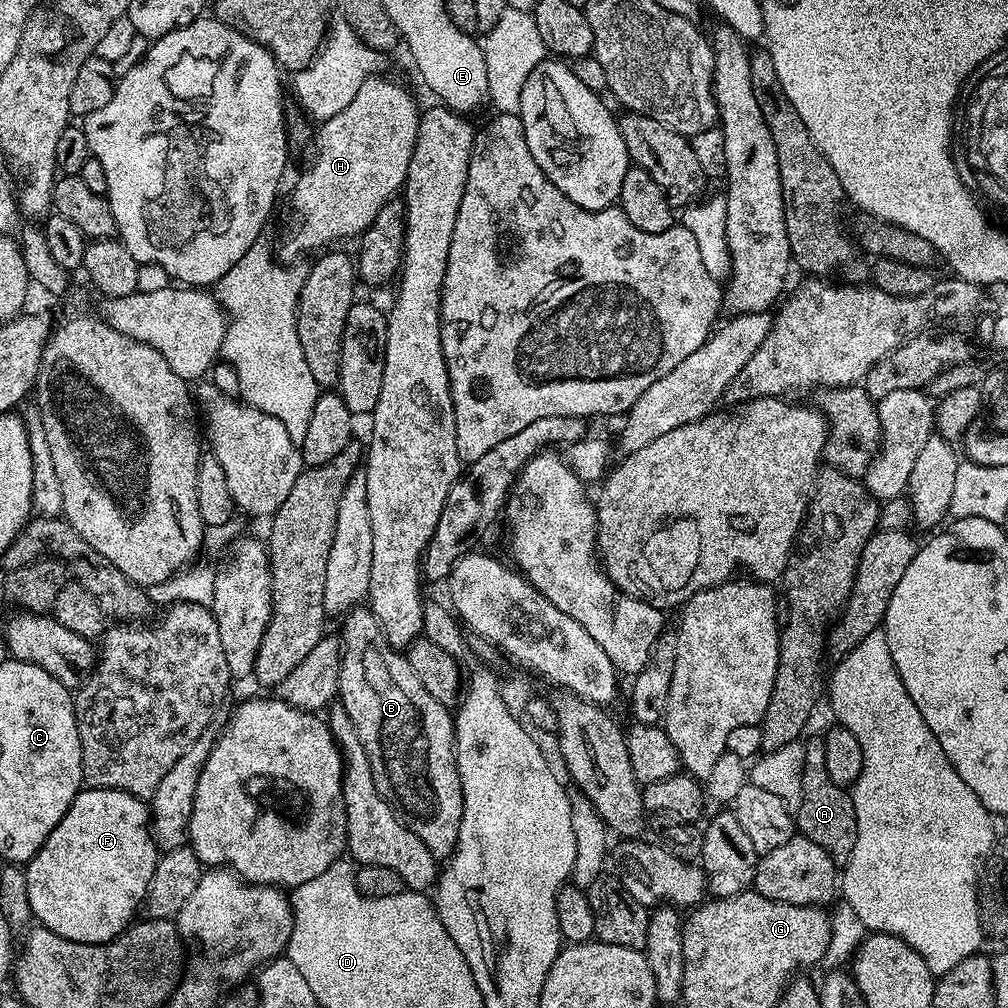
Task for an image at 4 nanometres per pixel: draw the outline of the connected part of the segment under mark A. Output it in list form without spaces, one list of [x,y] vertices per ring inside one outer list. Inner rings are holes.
[[[823,739],[807,741],[806,762],[802,774],[802,802],[794,814],[794,819],[799,835],[822,846],[822,850],[830,854],[836,865],[843,866],[848,863],[850,854],[854,854],[854,842],[858,838],[854,806],[851,795],[834,782],[830,782],[830,774],[826,774]]]

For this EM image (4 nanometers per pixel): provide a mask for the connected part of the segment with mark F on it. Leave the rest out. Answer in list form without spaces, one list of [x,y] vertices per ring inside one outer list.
[[[85,787],[74,798],[74,802],[70,802],[70,810],[66,810],[66,814],[62,814],[62,822],[58,822],[58,826],[54,826],[50,838],[46,838],[46,842],[40,847],[38,854],[34,854],[34,858],[26,865],[26,894],[30,898],[33,917],[43,927],[49,928],[54,934],[67,940],[83,944],[107,944],[108,941],[115,940],[116,937],[122,935],[125,928],[137,919],[136,911],[138,913],[141,911],[144,896],[148,893],[150,886],[150,878],[154,878],[157,859],[158,849],[156,839],[152,836],[152,817],[149,805],[138,799],[137,796],[131,796],[122,790]]]

